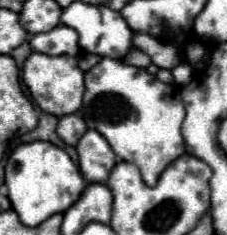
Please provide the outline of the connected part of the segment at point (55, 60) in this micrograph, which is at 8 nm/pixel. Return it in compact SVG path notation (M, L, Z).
M33 51L23 65L23 81L29 87L33 101L45 111L55 117L63 117L67 113L77 113L83 103L83 71L79 69L77 57L71 55L45 55Z

